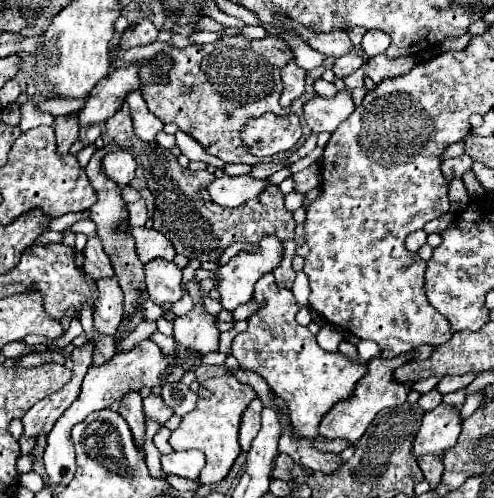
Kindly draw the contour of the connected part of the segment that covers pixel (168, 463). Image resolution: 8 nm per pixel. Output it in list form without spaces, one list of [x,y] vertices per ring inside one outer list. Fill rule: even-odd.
[[[184,450],[184,452],[172,452],[162,456],[162,470],[166,474],[176,474],[188,480],[196,480],[202,466],[204,466],[204,454],[200,450]]]

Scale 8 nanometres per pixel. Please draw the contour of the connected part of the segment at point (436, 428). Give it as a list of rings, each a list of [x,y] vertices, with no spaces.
[[[440,404],[434,410],[426,412],[422,418],[420,432],[414,440],[414,456],[420,458],[428,452],[442,456],[448,448],[454,446],[462,430],[460,410],[450,404]]]

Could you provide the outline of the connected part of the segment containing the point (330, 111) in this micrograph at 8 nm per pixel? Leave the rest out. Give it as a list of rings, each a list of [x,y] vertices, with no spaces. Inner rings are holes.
[[[338,90],[336,96],[314,96],[304,104],[304,118],[312,132],[334,132],[354,112],[354,104],[348,90]]]

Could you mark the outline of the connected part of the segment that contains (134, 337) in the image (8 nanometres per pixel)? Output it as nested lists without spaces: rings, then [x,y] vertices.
[[[151,321],[140,322],[130,336],[126,336],[122,342],[116,344],[116,352],[118,354],[120,352],[128,352],[132,346],[136,346],[136,344],[148,339],[156,330],[156,323]]]

